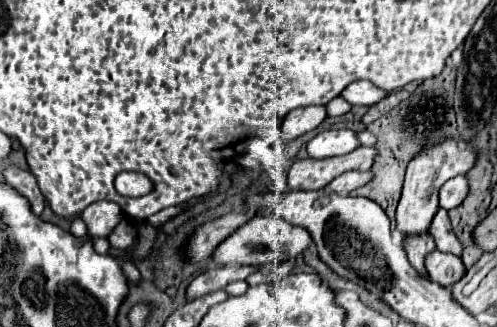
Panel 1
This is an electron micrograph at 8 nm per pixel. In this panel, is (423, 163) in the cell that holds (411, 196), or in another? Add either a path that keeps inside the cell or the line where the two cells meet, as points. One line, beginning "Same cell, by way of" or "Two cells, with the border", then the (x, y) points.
Same cell, by way of (413, 185)

